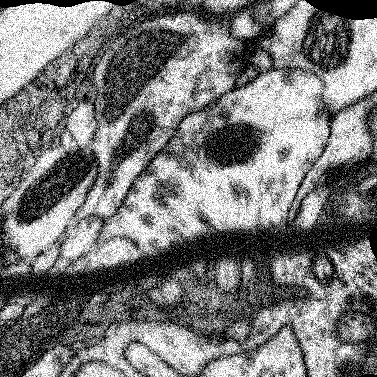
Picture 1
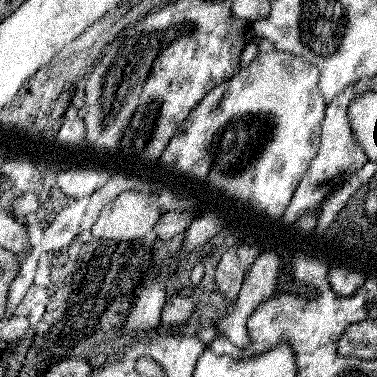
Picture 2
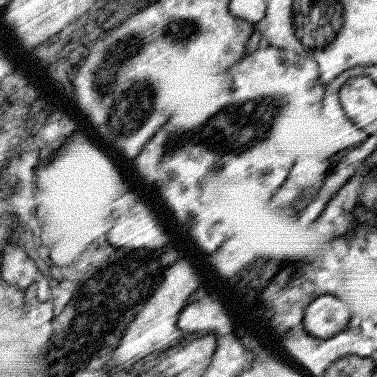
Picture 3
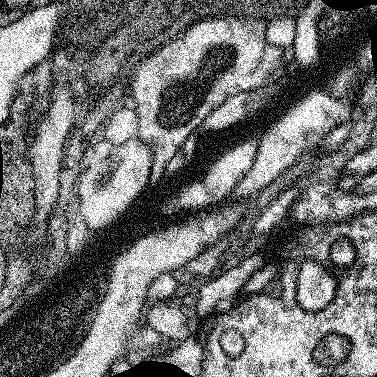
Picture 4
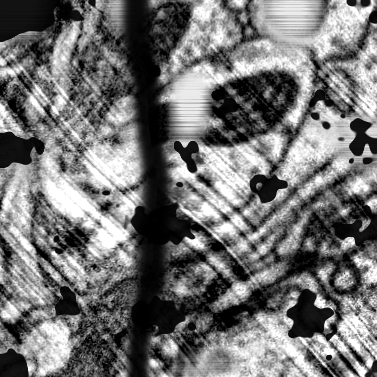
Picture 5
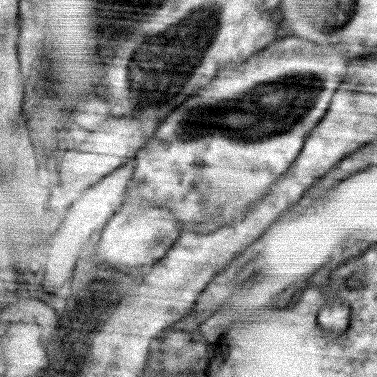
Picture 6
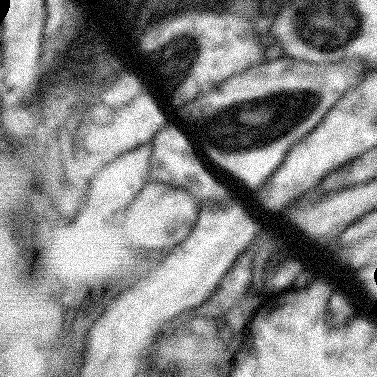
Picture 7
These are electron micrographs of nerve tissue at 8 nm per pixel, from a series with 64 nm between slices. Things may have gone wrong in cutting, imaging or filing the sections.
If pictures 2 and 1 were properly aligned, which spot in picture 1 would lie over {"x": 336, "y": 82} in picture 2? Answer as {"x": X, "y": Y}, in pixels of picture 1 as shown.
{"x": 343, "y": 92}

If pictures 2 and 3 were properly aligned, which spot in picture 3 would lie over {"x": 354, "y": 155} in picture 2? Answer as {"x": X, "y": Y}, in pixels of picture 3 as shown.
{"x": 355, "y": 130}

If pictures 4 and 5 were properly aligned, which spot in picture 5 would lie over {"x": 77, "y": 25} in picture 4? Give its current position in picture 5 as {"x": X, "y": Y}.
{"x": 86, "y": 9}

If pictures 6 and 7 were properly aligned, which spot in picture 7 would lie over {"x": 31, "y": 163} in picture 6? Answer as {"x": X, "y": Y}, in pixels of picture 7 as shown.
{"x": 40, "y": 134}

